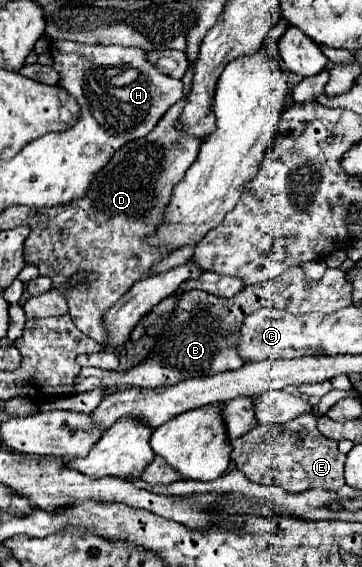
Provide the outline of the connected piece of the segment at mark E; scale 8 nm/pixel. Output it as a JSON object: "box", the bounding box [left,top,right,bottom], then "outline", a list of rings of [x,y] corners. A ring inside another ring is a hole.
{"box":[231,414,345,494],"outline":[[[303,414],[283,426],[257,426],[245,436],[231,440],[231,458],[237,468],[251,480],[263,482],[265,486],[279,486],[291,494],[305,492],[311,488],[323,488],[337,492],[343,484],[345,456],[337,450],[337,440],[325,438],[317,426],[313,414]]]}

